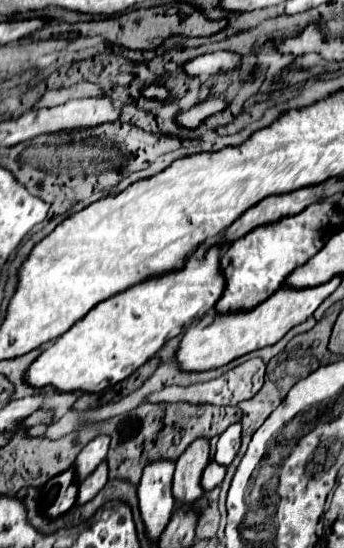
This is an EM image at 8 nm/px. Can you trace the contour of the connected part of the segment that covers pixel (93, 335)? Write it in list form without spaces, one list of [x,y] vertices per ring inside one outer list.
[[[204,244],[188,258],[182,270],[174,274],[164,274],[162,278],[140,282],[140,286],[132,286],[124,290],[124,294],[116,294],[116,298],[100,302],[100,306],[92,308],[92,314],[80,318],[76,326],[72,326],[66,334],[56,338],[48,348],[40,352],[40,356],[28,366],[24,382],[32,388],[52,386],[56,388],[56,392],[102,392],[104,388],[128,378],[148,358],[152,358],[166,344],[166,340],[178,336],[192,322],[200,320],[210,308],[214,308],[224,290],[224,276],[220,272],[220,252],[220,248]]]

